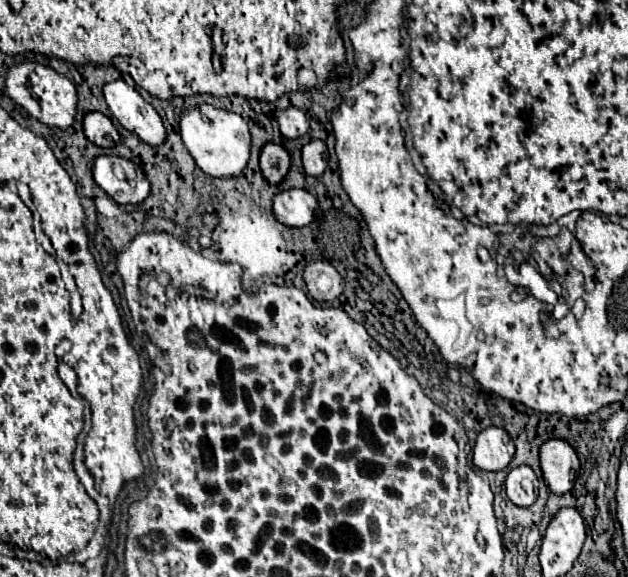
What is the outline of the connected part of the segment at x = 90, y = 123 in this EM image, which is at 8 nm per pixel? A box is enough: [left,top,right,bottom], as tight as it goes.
[82,111,120,147]

